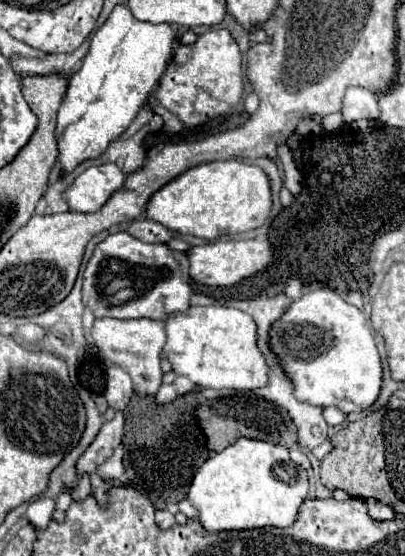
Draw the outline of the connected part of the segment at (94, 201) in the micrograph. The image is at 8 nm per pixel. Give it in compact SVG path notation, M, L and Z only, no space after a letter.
M112 162L102 166L90 166L62 192L70 210L98 212L112 192L120 190L126 182L126 174Z

